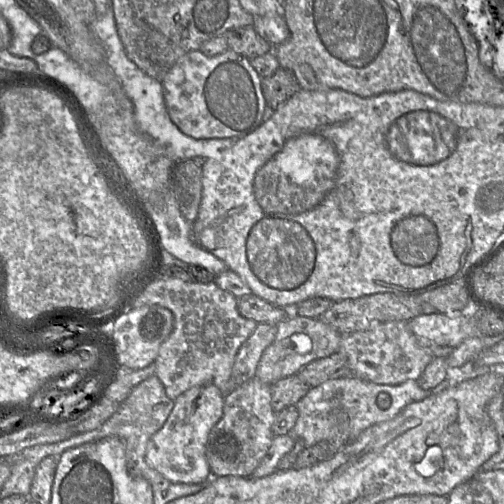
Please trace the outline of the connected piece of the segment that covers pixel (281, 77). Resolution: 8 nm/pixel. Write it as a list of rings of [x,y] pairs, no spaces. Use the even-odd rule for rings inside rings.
[[[279,67],[272,75],[261,79],[262,93],[272,110],[301,90],[293,72]]]

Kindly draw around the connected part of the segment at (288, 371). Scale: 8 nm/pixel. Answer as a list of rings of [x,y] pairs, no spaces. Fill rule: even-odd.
[[[290,314],[277,324],[275,339],[263,352],[254,376],[273,385],[282,378],[298,373],[310,362],[337,352],[342,337],[340,332],[319,318]]]

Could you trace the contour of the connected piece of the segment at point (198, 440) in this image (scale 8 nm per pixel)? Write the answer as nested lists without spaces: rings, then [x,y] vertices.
[[[213,384],[195,386],[174,400],[174,407],[164,425],[149,439],[146,448],[146,462],[164,478],[173,483],[199,484],[211,479],[205,449],[208,435],[223,415],[225,397]]]

